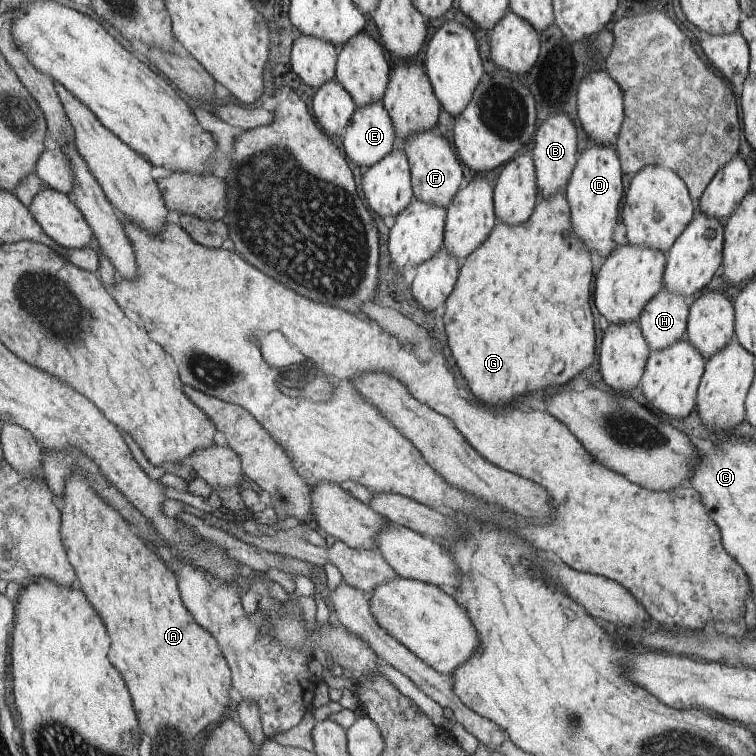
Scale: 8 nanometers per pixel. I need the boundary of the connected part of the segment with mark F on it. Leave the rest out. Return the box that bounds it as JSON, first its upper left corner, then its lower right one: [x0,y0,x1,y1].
[401,129,464,208]

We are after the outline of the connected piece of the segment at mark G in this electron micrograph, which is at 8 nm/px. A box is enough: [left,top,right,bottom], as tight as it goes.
[444,192,596,406]

